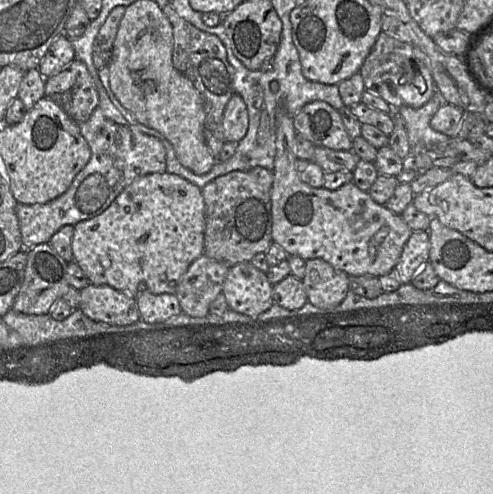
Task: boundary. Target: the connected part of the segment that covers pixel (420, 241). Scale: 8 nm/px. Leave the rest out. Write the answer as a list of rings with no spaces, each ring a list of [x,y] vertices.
[[[412,231],[403,246],[393,271],[401,284],[410,283],[414,274],[429,260],[430,241],[427,231]]]

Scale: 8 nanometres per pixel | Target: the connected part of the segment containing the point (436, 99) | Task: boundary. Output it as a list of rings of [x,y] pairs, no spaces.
[[[436,91],[434,96],[419,108],[405,105],[398,108],[407,132],[410,154],[414,158],[414,167],[419,172],[425,172],[433,167],[427,152],[429,150],[445,152],[448,141],[452,139],[450,136],[434,130],[430,125],[434,114],[445,103],[448,102],[444,96],[440,91]]]

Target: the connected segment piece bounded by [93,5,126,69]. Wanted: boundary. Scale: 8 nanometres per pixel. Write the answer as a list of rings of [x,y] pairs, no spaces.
[[[117,5],[109,13],[93,44],[93,62],[97,69],[108,66],[112,58],[114,41],[126,6]]]

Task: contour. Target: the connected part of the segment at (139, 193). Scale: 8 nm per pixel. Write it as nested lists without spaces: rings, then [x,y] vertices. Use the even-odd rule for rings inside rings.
[[[151,173],[125,187],[101,214],[74,226],[73,261],[94,285],[109,285],[136,298],[139,294],[175,294],[191,263],[204,254],[205,203],[202,190],[177,174]]]

